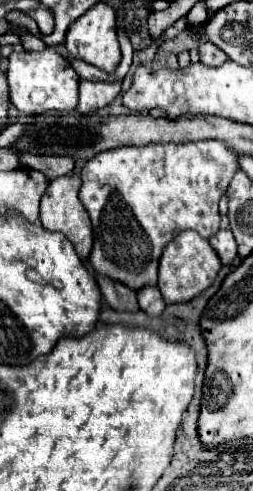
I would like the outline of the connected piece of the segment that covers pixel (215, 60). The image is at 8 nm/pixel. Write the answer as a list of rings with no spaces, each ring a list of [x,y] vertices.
[[[200,43],[198,55],[200,55],[200,63],[206,67],[220,67],[222,63],[228,61],[228,57],[218,47],[214,47],[212,43]]]

